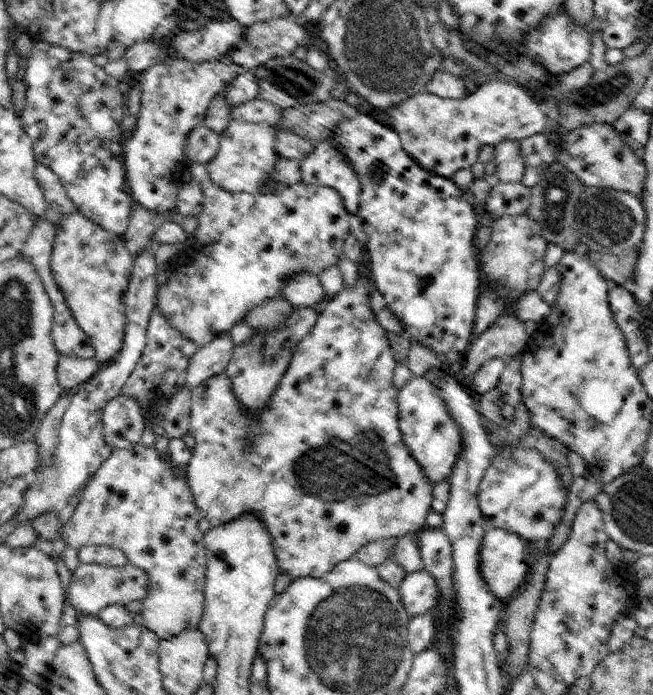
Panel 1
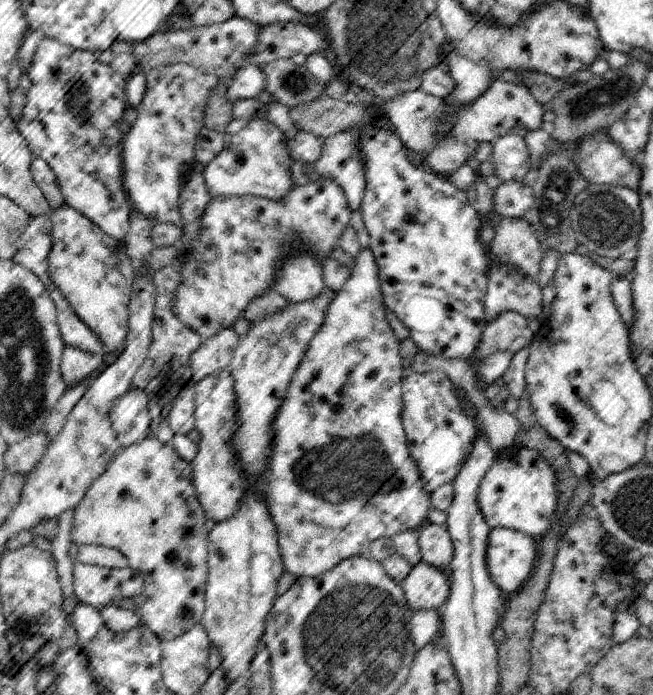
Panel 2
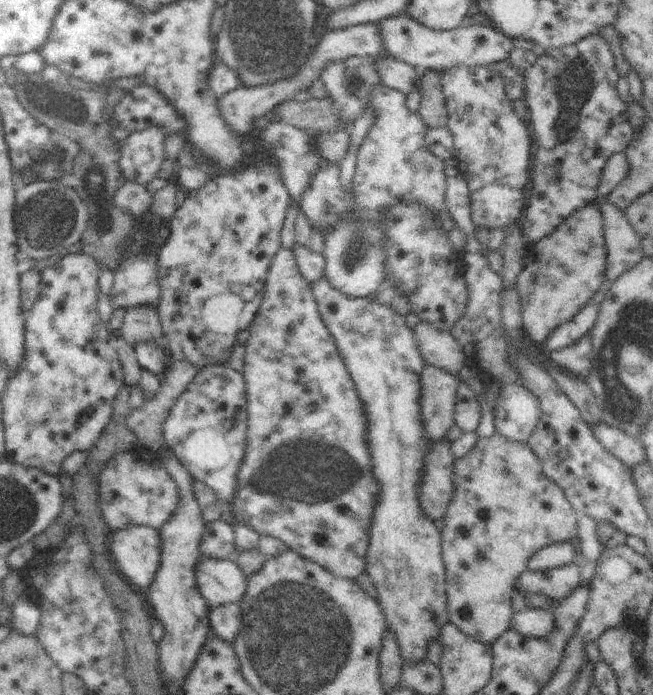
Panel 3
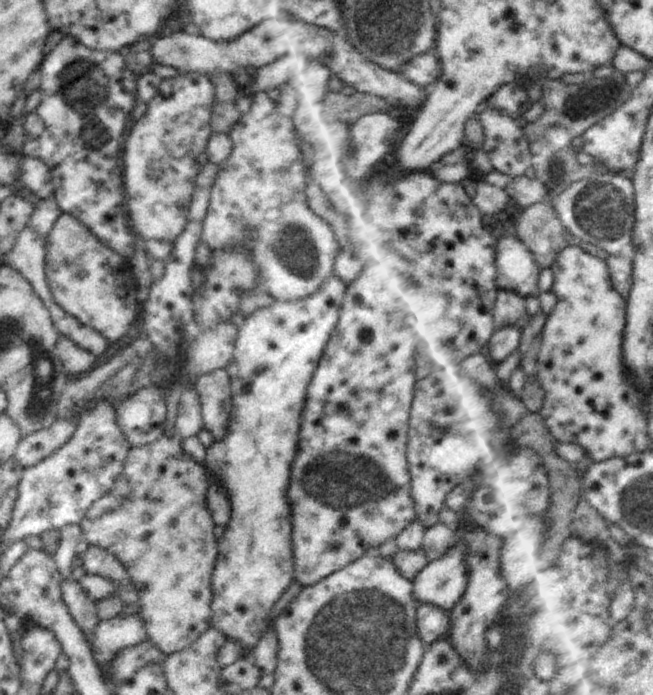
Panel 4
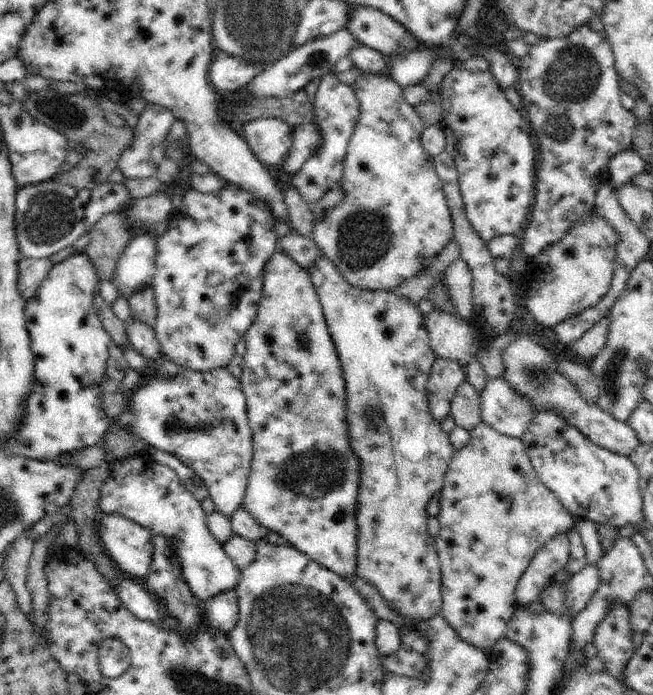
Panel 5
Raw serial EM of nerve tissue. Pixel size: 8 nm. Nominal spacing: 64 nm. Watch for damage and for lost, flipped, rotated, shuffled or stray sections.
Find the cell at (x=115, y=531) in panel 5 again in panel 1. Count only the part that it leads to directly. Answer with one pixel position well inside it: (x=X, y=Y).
(x=505, y=561)

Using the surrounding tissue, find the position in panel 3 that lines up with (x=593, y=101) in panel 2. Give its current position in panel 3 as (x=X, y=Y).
(x=59, y=101)

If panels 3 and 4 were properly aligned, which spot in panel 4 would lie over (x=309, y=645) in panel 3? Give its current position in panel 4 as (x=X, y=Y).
(x=346, y=652)

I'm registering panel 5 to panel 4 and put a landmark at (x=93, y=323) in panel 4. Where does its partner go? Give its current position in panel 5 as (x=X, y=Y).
(x=562, y=316)

